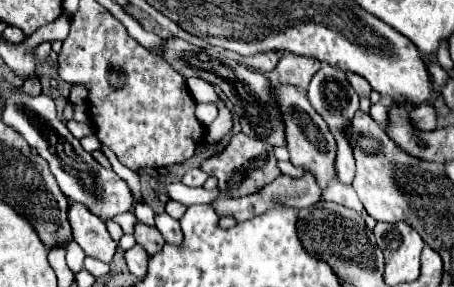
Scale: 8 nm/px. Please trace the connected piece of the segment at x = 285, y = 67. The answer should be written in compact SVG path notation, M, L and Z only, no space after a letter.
M287 52L279 64L275 66L275 72L279 76L279 84L291 84L297 90L305 92L313 74L319 70L319 62L313 58L301 58L297 54Z

